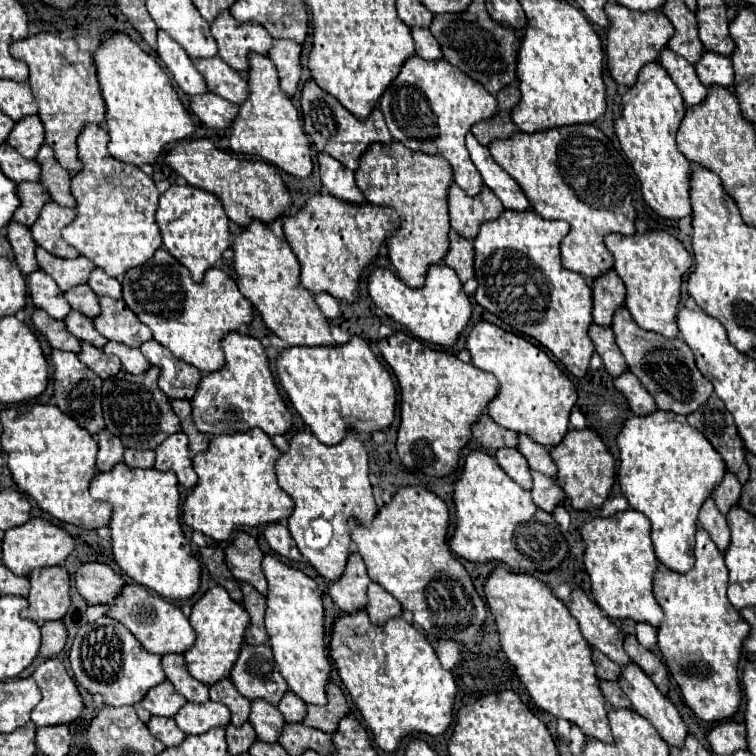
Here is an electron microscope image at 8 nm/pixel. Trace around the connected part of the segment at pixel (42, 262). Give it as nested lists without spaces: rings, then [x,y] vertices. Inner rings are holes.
[[[42,247],[36,249],[36,259],[38,259],[40,269],[44,273],[48,273],[62,287],[62,291],[68,291],[76,285],[88,283],[88,275],[96,269],[96,265],[86,257],[60,259],[60,257],[50,255]]]

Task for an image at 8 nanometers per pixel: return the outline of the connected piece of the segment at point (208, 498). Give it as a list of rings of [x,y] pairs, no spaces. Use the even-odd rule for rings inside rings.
[[[260,429],[212,437],[208,451],[194,457],[198,485],[186,497],[184,523],[214,541],[228,541],[240,525],[258,527],[286,521],[292,515],[294,505],[278,487],[274,465],[280,455],[282,453],[272,445],[272,439]]]

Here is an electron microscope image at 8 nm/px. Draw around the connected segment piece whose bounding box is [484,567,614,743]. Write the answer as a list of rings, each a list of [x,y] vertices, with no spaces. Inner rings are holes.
[[[494,569],[484,585],[486,601],[496,617],[500,645],[534,703],[554,717],[566,719],[582,729],[586,737],[614,743],[608,711],[592,663],[592,647],[578,629],[578,621],[552,589],[534,575]]]

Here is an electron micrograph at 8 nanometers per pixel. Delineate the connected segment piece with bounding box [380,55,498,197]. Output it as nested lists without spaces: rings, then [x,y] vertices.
[[[414,55],[404,63],[400,75],[382,95],[380,111],[384,113],[388,129],[396,141],[412,151],[442,155],[452,165],[454,181],[466,191],[466,195],[472,197],[482,191],[484,183],[470,161],[466,135],[472,125],[496,115],[498,103],[494,95],[480,87],[480,83],[452,67],[446,59],[426,61]]]

